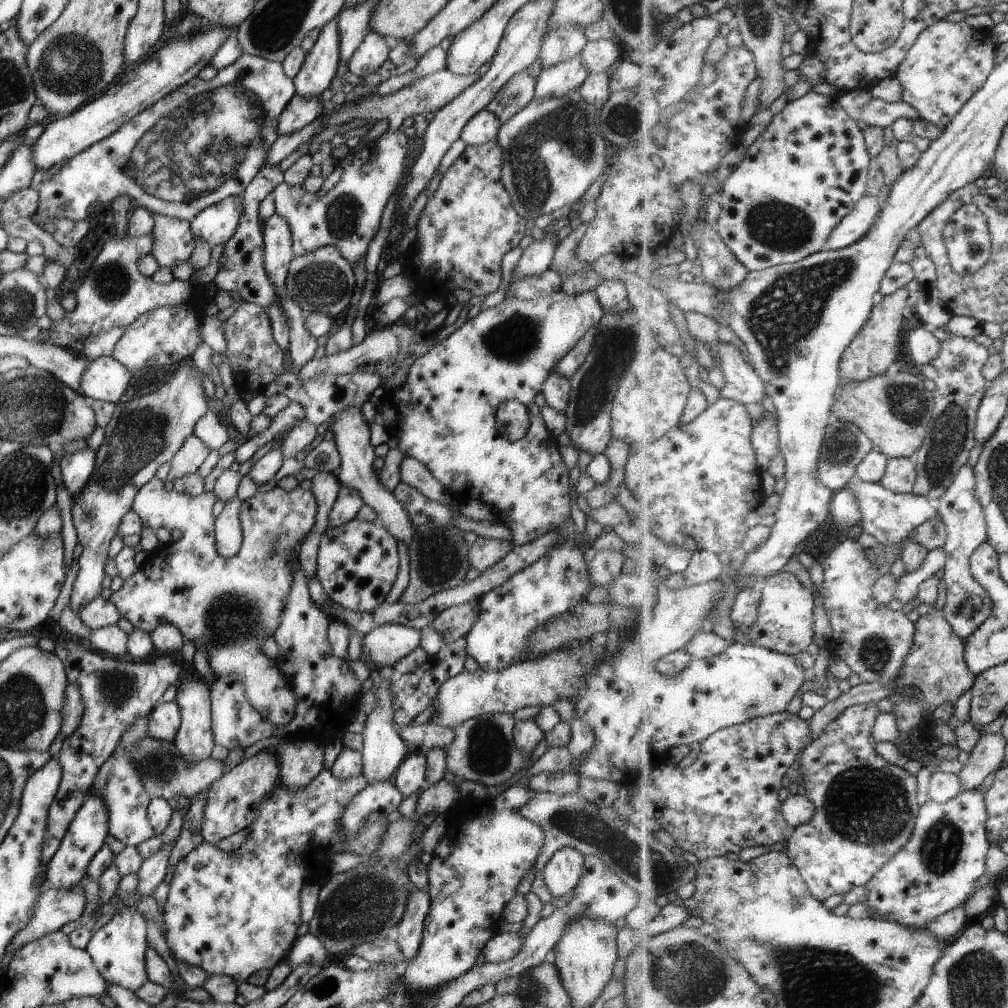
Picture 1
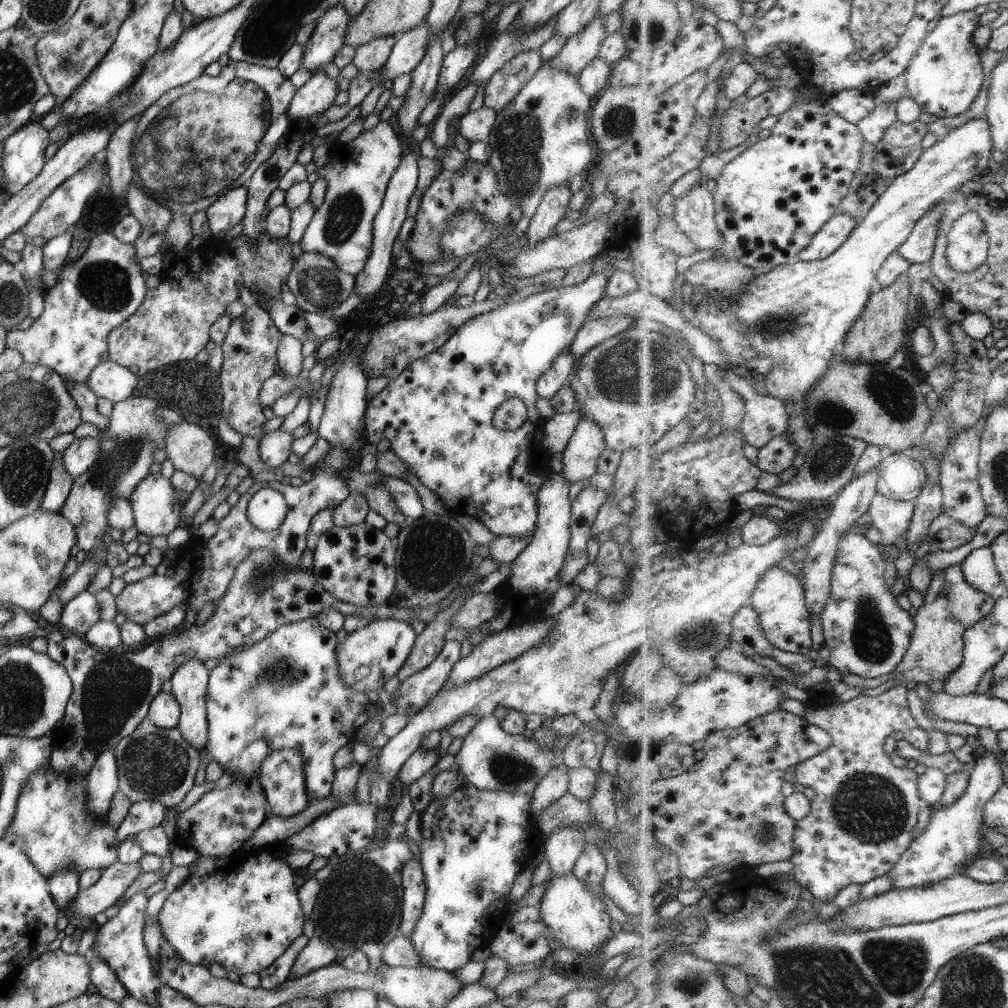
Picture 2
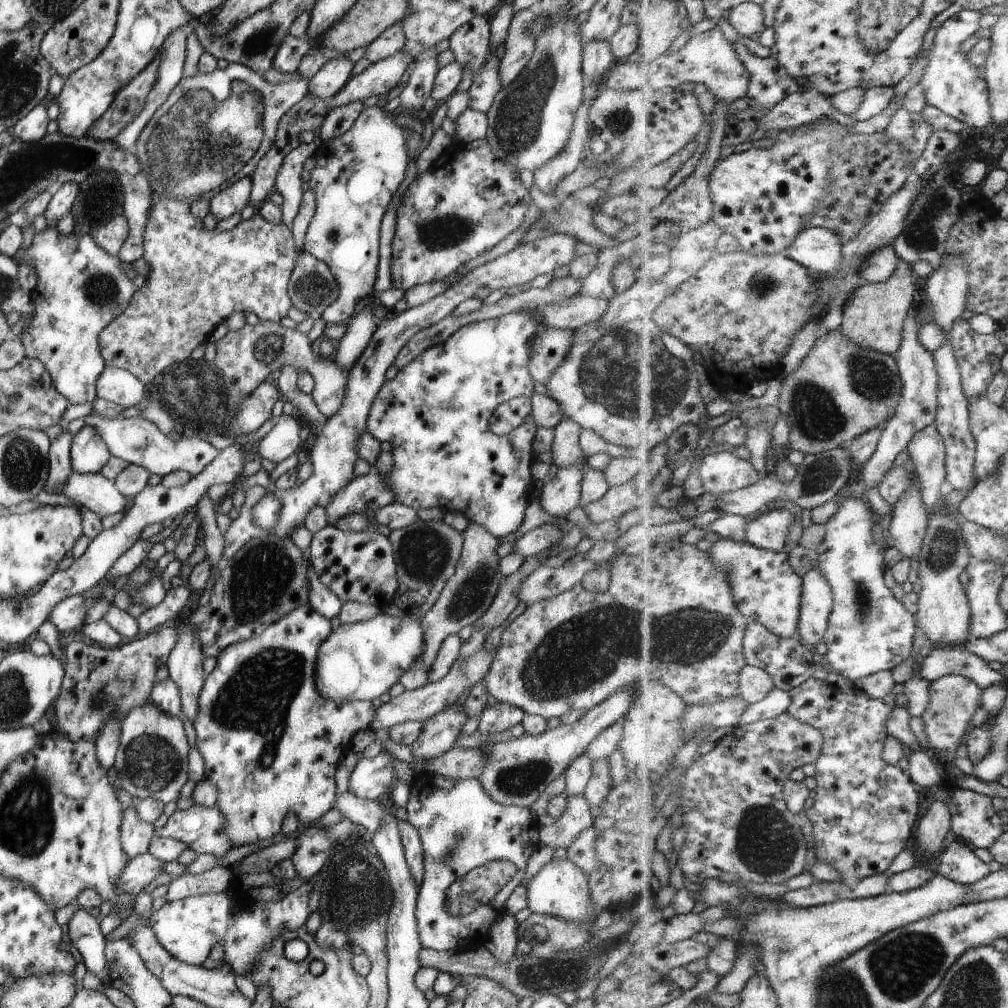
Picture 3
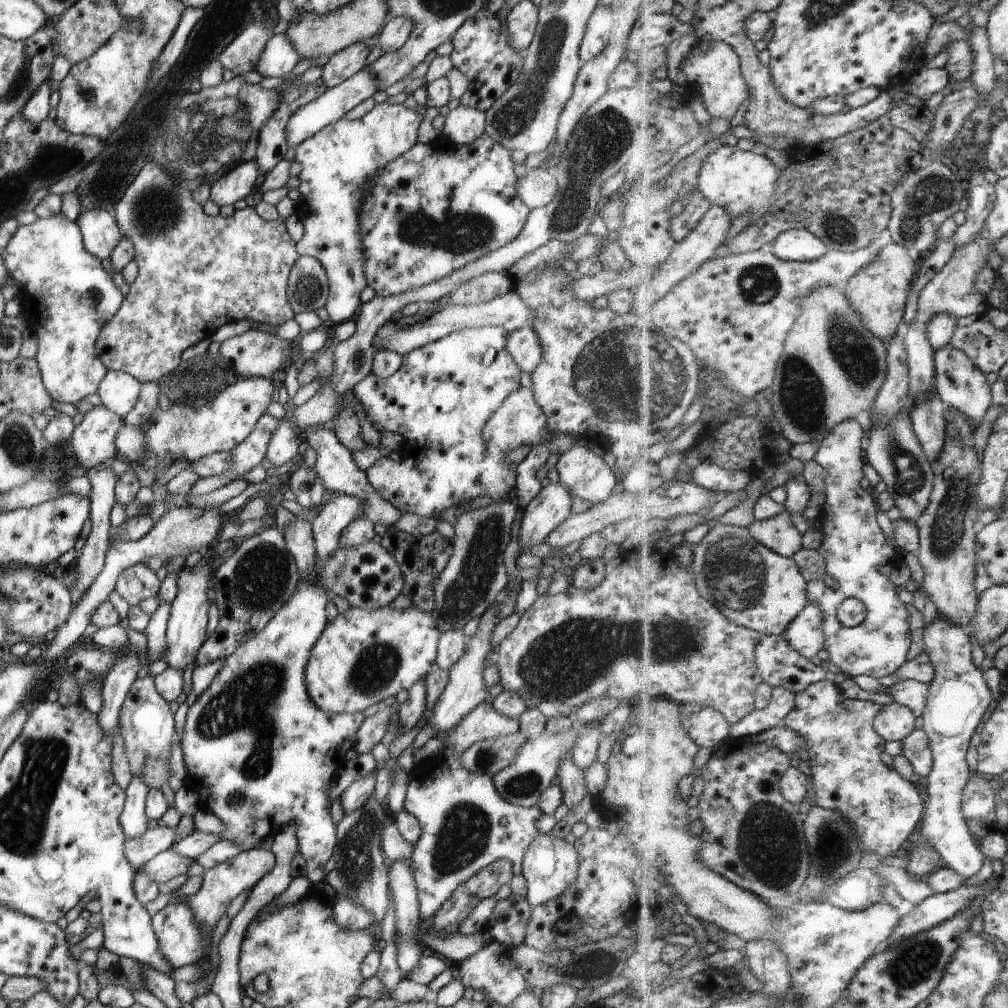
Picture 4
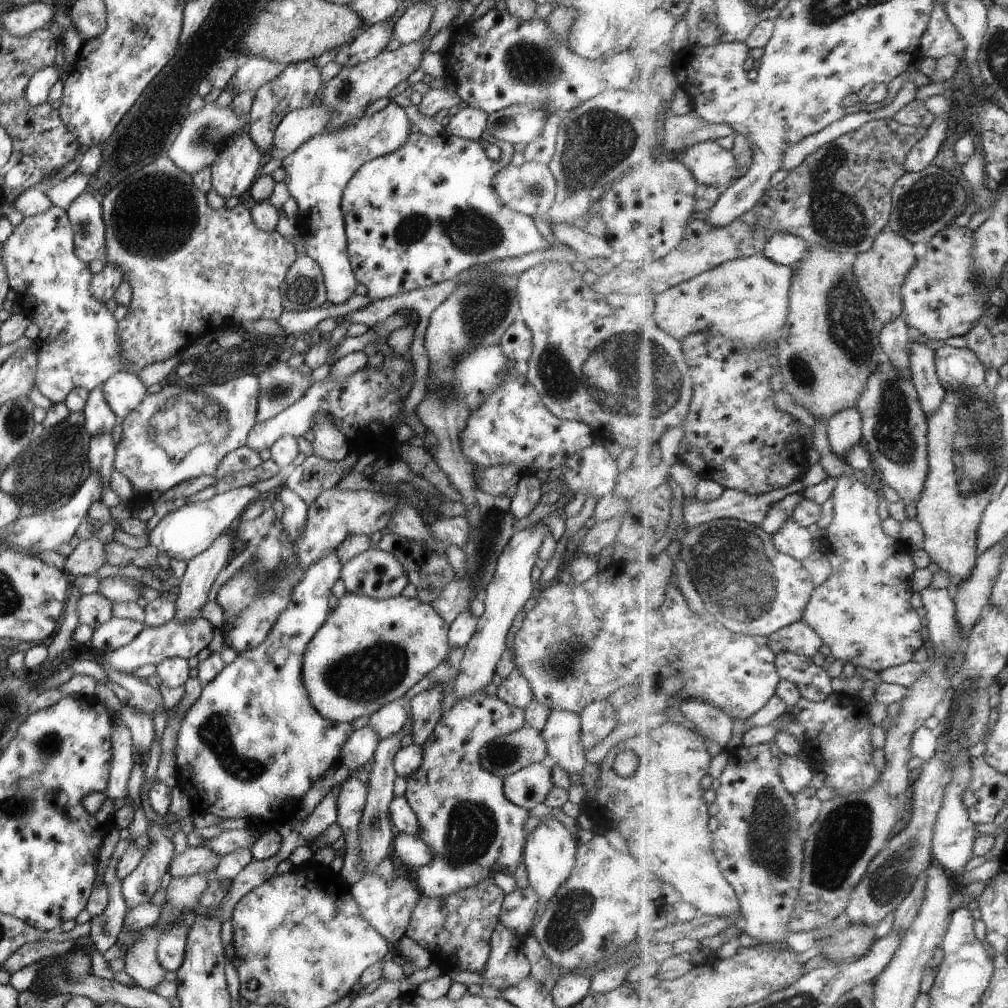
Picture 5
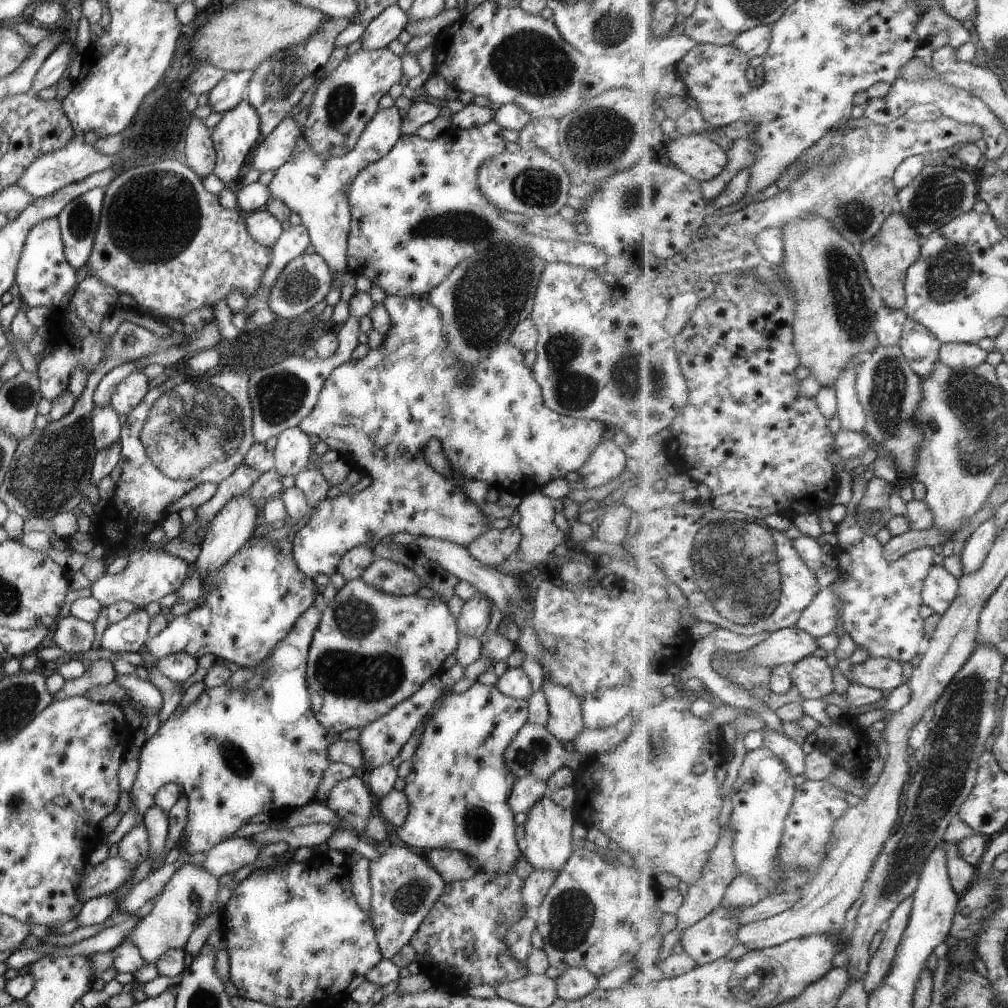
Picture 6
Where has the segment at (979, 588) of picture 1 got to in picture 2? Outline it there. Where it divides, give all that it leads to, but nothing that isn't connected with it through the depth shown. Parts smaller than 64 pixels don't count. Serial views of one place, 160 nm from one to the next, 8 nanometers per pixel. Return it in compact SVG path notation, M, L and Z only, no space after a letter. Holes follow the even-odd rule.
M969 429L956 436L947 447L941 460L940 473L937 475L942 486L944 512L955 520L961 521L965 526L976 529L988 515L986 504L979 482L980 470L980 437L975 429ZM953 565L945 570L945 578L948 592L954 602L954 615L966 630L987 616L995 606L992 596L971 588L963 576L962 565Z

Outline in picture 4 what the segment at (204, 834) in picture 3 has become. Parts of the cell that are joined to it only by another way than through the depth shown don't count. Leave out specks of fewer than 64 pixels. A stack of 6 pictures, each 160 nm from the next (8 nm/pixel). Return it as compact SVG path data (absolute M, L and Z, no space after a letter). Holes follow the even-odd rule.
M158 826L153 829L147 829L143 834L135 838L126 838L124 840L123 856L129 861L131 868L137 871L142 864L169 848L173 843L174 836L174 828Z

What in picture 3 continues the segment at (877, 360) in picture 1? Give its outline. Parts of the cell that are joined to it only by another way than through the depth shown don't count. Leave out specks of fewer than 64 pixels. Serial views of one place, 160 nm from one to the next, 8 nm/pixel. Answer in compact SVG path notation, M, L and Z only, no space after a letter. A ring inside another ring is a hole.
M899 259L896 269L883 282L865 283L848 296L842 306L841 330L849 335L860 347L878 350L886 355L895 354L903 342L905 316L915 300L916 274L908 262Z

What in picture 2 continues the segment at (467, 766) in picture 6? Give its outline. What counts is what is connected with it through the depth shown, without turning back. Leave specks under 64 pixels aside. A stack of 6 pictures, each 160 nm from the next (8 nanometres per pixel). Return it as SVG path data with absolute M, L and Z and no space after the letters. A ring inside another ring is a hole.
M463 782L459 788L452 790L444 797L432 799L427 806L419 814L419 832L421 835L421 843L418 845L420 849L419 862L424 876L424 901L420 915L416 918L415 926L409 933L408 939L411 941L415 952L422 958L419 964L425 967L433 967L445 972L453 972L456 968L463 966L470 960L471 953L478 948L484 947L497 930L498 922L506 917L507 904L510 900L509 893L515 880L515 877L535 854L543 841L542 832L531 822L530 800L531 795L525 793L505 793L503 791L486 791L476 789L471 783Z

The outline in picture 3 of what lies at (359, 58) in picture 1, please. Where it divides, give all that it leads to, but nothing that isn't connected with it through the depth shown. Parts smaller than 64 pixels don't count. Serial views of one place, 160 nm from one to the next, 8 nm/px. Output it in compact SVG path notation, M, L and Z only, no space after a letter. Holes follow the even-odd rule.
M399 22L390 24L366 46L364 57L370 63L383 60L401 51L405 41L402 25Z

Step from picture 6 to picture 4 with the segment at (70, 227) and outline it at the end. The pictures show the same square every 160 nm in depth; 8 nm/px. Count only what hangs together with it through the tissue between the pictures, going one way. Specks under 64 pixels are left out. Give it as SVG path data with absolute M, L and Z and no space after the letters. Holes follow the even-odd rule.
M105 209L80 210L75 222L82 236L83 248L100 260L107 258L122 238L114 216Z

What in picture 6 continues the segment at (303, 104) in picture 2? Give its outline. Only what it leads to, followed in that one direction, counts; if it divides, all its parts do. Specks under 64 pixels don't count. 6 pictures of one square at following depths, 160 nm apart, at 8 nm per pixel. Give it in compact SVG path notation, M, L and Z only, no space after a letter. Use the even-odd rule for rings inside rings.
M389 4L366 25L360 38L360 52L368 53L385 48L389 42L397 39L406 23L407 16L404 15L404 11L397 4Z

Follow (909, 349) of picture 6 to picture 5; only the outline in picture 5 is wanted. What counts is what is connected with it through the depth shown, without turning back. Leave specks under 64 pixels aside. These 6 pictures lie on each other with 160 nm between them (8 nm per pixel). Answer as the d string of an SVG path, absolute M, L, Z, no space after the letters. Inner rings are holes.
M923 342L911 344L911 381L927 416L941 408L946 391L937 376L936 351Z

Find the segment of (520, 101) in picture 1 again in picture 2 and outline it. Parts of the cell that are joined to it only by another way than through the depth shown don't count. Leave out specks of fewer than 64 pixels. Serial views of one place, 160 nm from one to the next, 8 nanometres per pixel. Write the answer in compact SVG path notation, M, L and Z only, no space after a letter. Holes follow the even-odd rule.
M529 49L507 59L484 83L483 107L498 111L521 90L541 66L538 49Z

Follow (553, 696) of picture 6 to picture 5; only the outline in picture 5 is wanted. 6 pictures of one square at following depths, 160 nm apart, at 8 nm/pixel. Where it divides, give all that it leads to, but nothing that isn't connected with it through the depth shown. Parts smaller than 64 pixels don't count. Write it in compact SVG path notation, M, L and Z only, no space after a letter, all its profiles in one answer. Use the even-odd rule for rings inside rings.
M551 710L540 736L545 742L547 758L561 766L567 774L581 777L585 764L583 746L579 742L579 715L567 710Z

